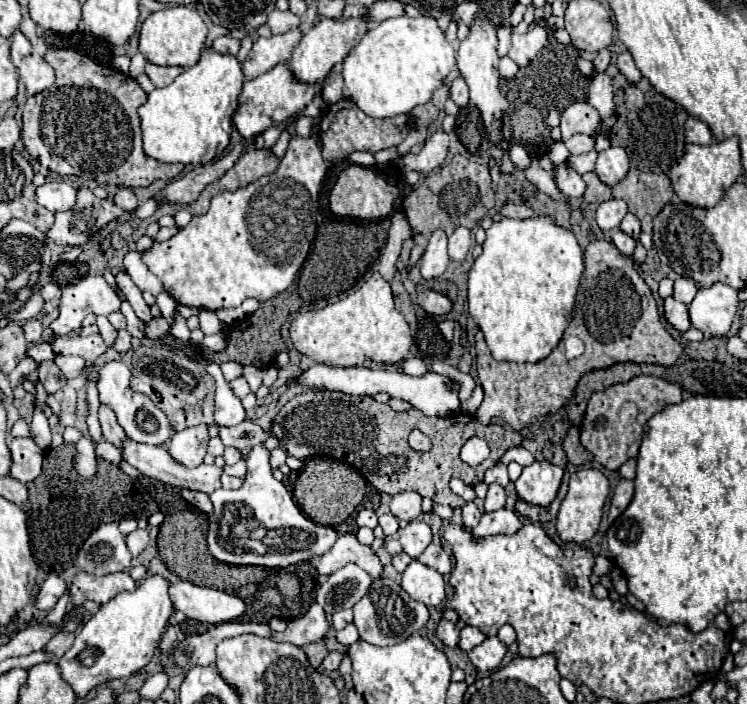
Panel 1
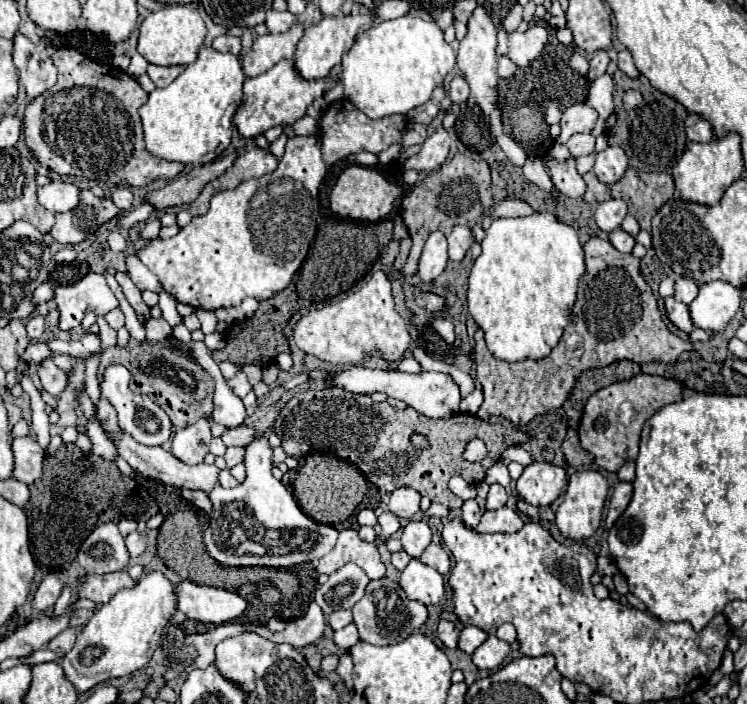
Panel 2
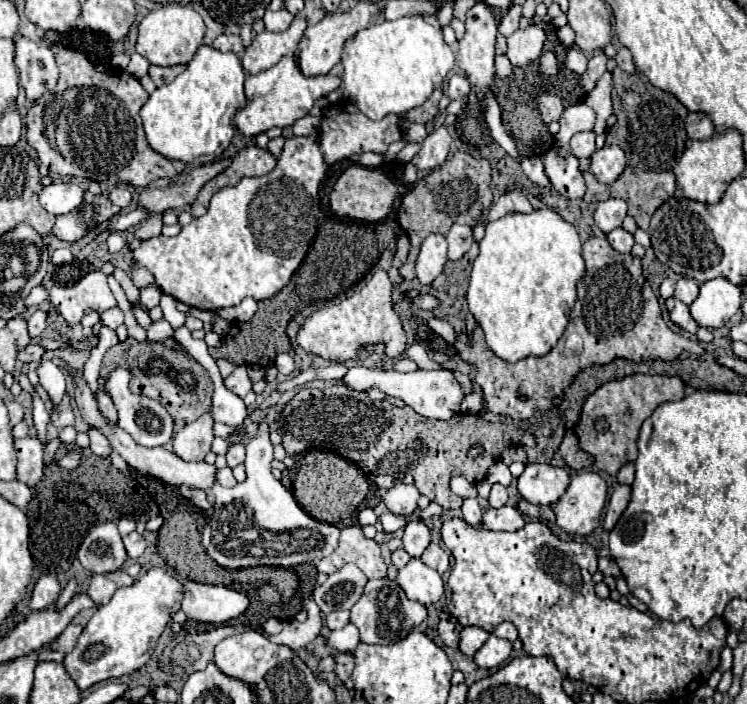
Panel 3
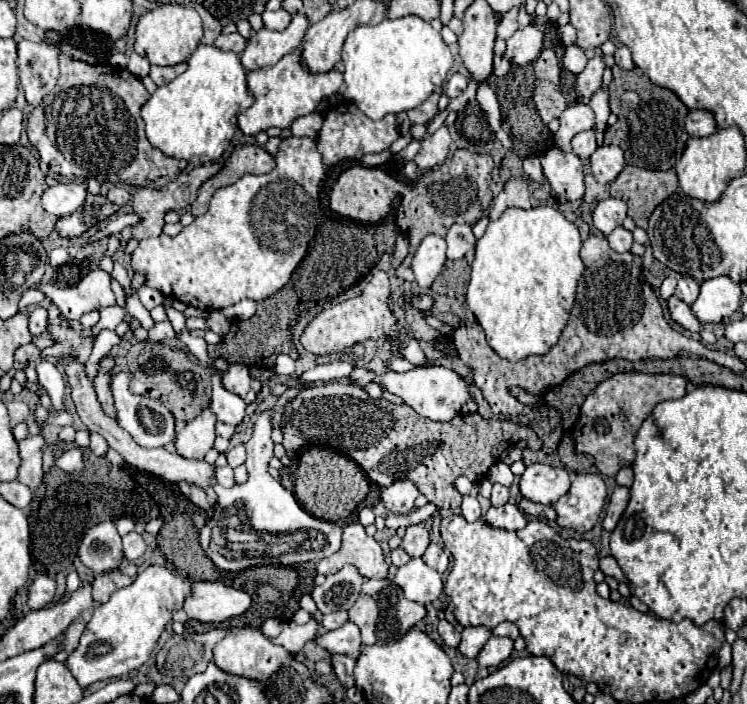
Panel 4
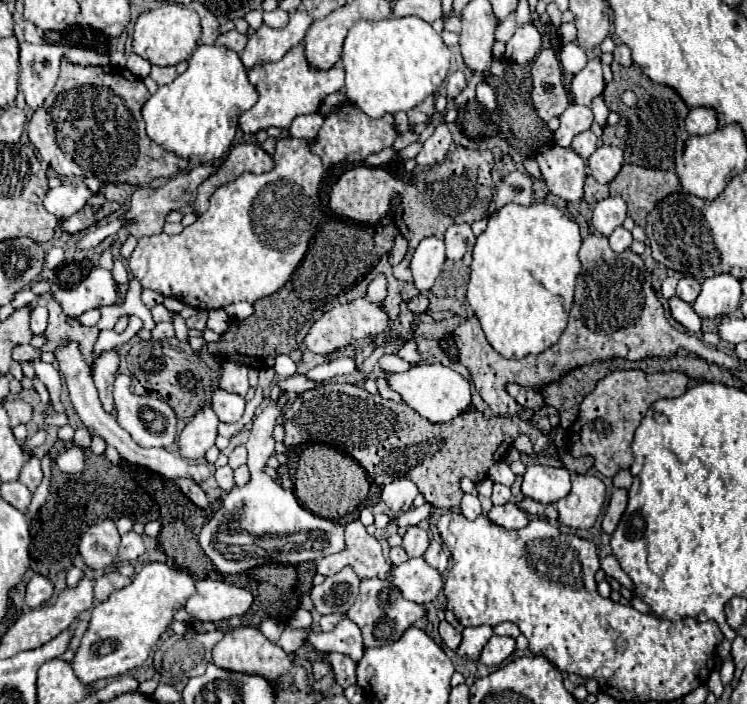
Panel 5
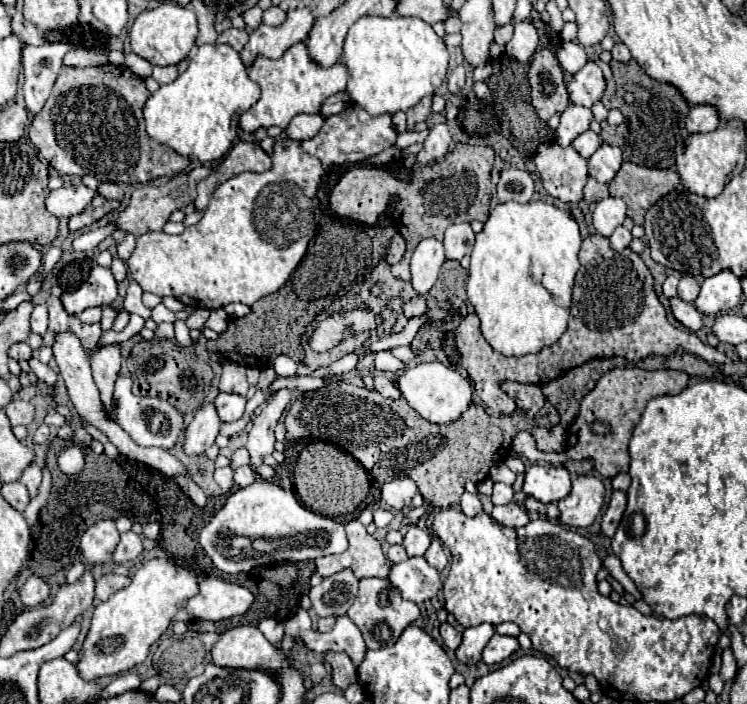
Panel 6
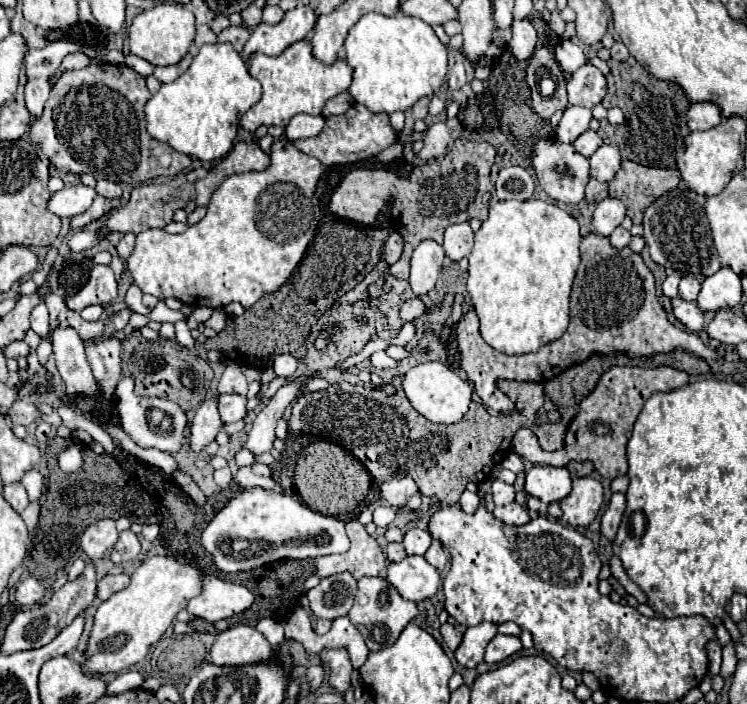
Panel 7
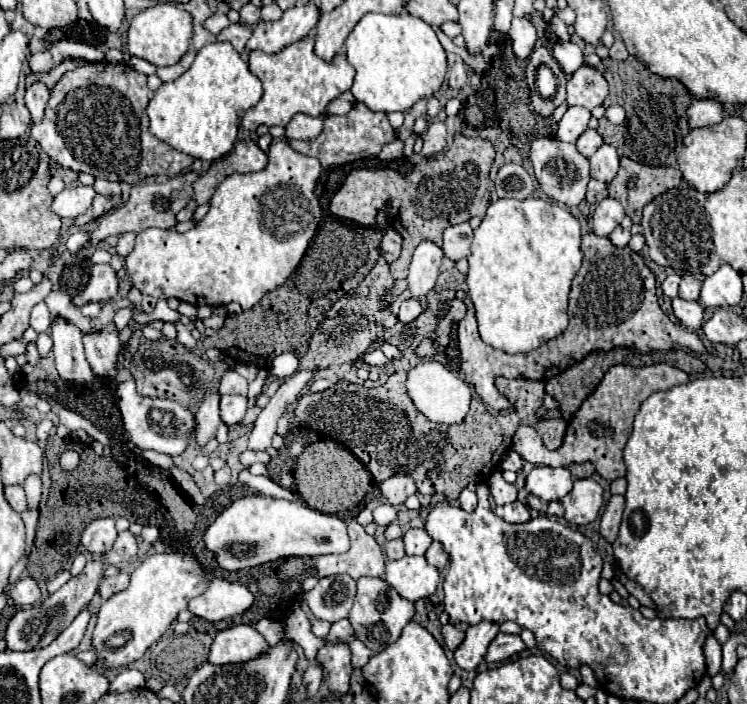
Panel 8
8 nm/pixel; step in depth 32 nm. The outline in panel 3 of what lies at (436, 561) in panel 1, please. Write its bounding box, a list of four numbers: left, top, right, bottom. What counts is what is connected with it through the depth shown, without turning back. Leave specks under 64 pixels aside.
[420,542,448,574]

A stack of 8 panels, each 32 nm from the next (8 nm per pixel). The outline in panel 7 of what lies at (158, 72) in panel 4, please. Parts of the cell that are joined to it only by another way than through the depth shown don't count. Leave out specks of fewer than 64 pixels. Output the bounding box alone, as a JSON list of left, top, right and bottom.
[154,54,192,84]

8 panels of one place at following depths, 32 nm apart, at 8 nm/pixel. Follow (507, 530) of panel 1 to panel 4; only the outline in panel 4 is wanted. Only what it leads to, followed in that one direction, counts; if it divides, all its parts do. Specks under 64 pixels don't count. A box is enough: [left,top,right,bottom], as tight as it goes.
[484,504,526,530]

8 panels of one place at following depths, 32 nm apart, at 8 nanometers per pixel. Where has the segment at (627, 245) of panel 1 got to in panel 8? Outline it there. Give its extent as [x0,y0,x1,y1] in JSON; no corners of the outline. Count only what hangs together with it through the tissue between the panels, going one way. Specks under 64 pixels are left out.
[608,226,630,248]

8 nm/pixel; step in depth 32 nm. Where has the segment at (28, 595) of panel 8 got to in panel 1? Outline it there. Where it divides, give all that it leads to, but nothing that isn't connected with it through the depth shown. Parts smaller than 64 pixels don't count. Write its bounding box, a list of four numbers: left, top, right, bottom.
[36,574,68,610]

